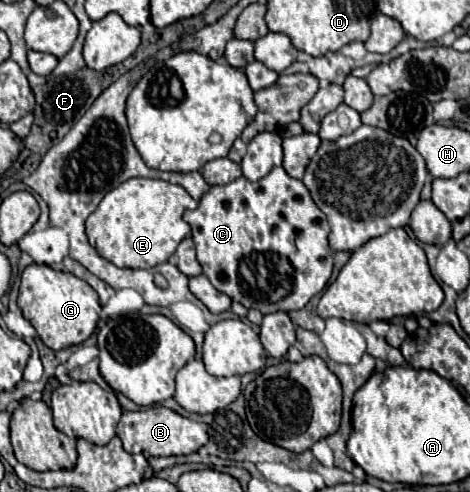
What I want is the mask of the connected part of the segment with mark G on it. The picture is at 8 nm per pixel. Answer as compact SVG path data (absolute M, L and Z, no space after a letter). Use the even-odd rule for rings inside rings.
M31 263L21 275L19 287L19 307L25 319L35 327L39 339L53 351L59 351L69 345L83 343L94 333L101 313L101 305L97 301L95 289L81 281L79 277L63 271L55 271L47 265Z

